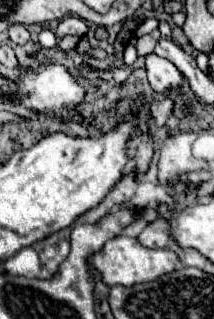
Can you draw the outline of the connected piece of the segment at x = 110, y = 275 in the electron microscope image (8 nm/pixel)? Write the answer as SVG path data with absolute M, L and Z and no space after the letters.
M123 231L121 236L109 240L101 252L97 252L93 256L93 266L101 272L103 282L107 286L135 286L141 282L151 282L157 280L159 276L165 276L169 272L173 272L179 264L179 256L175 256L175 252L171 252L169 248L143 248L139 244L137 238L131 238Z

